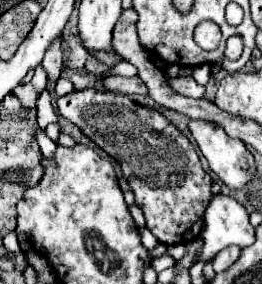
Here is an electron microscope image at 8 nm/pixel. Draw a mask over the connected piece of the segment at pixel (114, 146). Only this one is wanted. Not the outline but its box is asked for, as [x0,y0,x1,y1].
[59,88,211,244]

